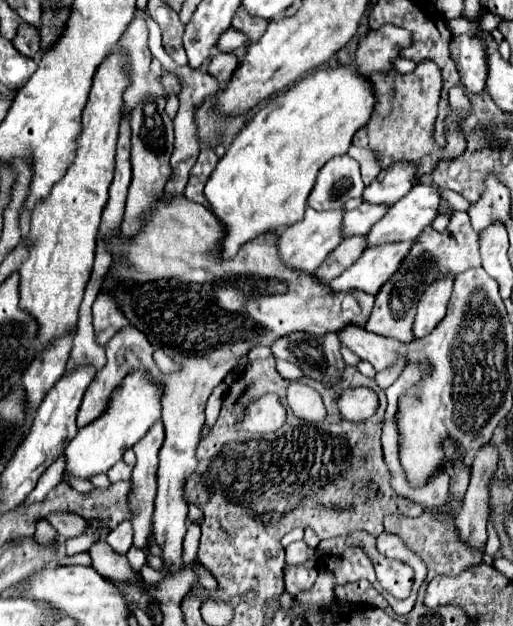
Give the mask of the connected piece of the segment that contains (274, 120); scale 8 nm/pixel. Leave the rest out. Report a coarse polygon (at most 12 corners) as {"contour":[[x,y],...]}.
{"contour":[[354,67],[278,93],[204,195],[220,259],[304,217],[374,109]]}

